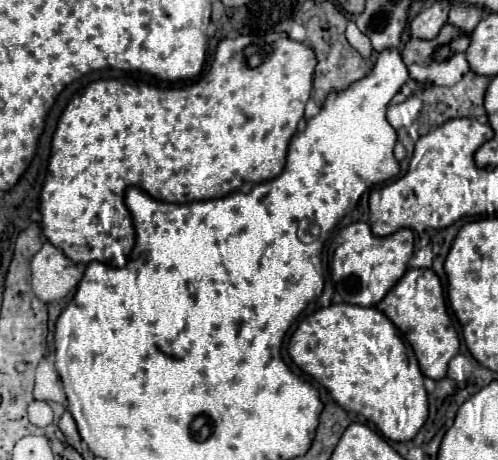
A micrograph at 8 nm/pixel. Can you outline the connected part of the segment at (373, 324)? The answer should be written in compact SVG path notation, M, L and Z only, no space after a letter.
M339 303L315 311L304 318L291 335L289 355L301 371L311 375L331 393L333 401L341 409L361 413L367 421L377 425L385 439L405 443L411 441L423 427L427 419L427 391L423 387L425 377L417 365L413 349L379 309Z

